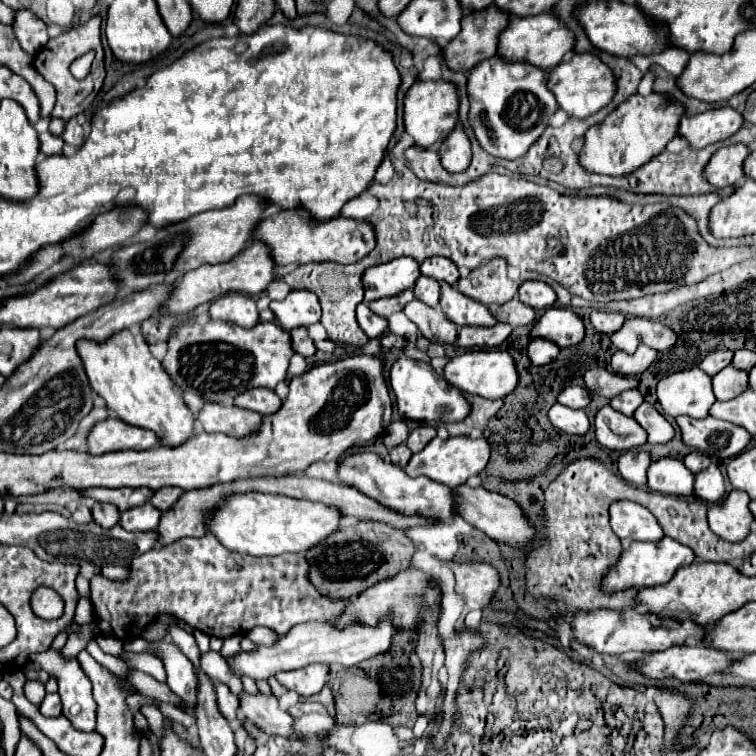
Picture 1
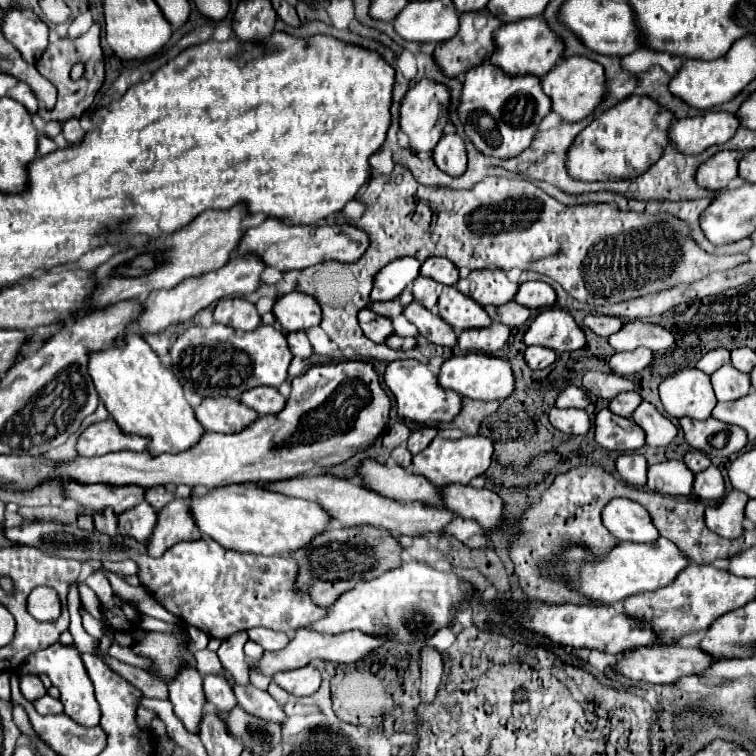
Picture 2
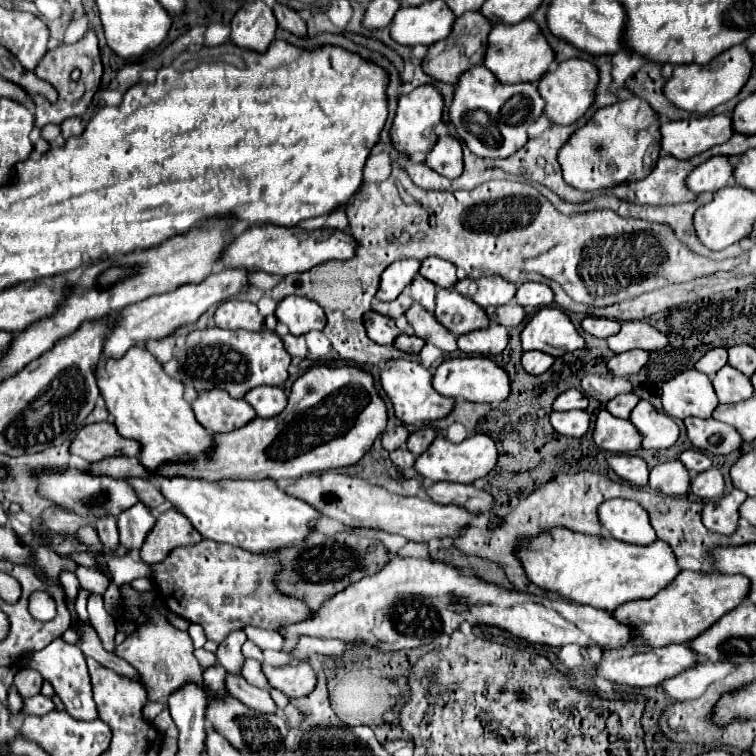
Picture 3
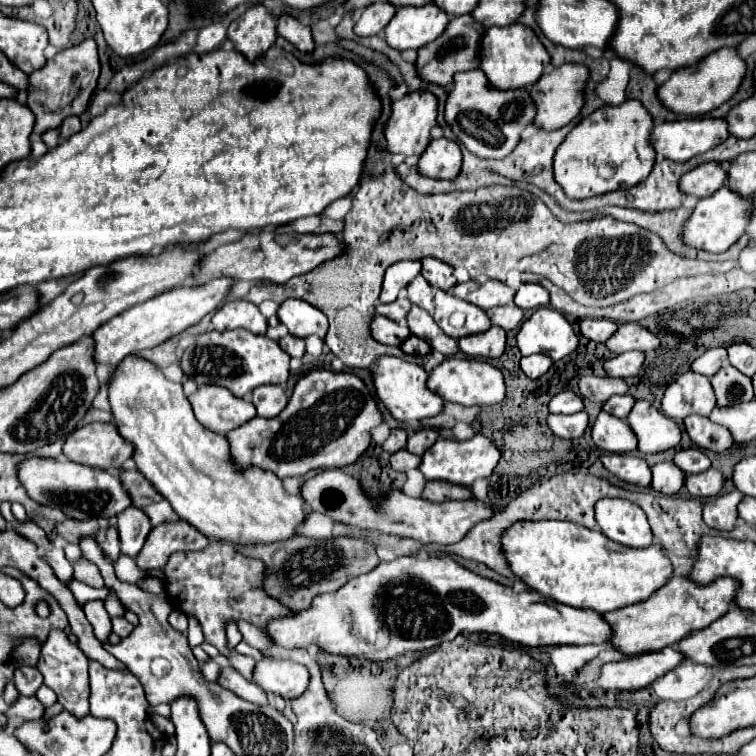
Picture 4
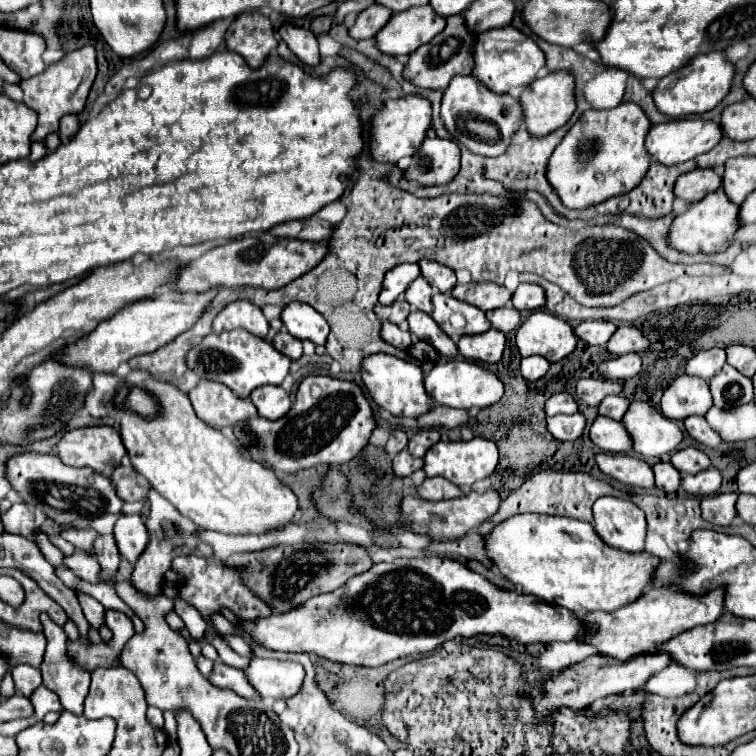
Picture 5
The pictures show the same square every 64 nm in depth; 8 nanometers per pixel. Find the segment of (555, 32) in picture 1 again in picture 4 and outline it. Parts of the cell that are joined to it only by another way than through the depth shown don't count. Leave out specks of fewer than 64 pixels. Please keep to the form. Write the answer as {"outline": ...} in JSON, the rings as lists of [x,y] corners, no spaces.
{"outline":[[[510,24],[504,28],[492,26],[482,36],[480,68],[488,74],[492,86],[496,86],[500,90],[536,84],[548,64],[550,64],[550,54],[538,40],[536,32],[524,24]]]}

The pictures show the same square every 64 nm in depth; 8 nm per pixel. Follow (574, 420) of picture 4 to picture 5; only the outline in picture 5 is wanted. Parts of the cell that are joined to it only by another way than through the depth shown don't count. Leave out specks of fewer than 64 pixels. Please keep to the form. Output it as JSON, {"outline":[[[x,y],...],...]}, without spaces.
{"outline":[[[576,412],[572,416],[550,416],[548,418],[548,430],[556,440],[576,440],[582,436],[586,426],[586,418]]]}

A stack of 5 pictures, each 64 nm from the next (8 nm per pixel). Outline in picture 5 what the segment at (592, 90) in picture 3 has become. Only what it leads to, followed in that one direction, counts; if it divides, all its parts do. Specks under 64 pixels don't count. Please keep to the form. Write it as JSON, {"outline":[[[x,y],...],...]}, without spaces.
{"outline":[[[568,70],[550,72],[546,76],[536,78],[534,82],[530,82],[520,94],[520,102],[524,106],[528,132],[534,134],[534,136],[546,136],[546,134],[558,130],[558,128],[562,128],[576,110],[574,90],[576,90],[576,80],[574,80],[572,72],[568,72]]]}

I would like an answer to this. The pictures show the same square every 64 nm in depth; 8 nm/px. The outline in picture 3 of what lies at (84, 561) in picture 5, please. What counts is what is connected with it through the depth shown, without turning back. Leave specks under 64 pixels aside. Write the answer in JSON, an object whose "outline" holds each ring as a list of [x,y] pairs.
{"outline":[[[80,566],[80,570],[76,570],[76,576],[78,576],[82,588],[86,588],[94,594],[100,594],[100,596],[104,596],[106,588],[110,586],[110,580],[106,576],[102,576],[98,570],[88,570],[88,568]]]}

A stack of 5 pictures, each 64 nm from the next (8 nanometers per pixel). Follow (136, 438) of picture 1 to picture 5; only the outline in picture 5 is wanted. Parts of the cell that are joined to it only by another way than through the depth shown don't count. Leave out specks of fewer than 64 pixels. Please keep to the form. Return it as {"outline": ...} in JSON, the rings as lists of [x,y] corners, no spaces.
{"outline":[[[86,426],[70,430],[58,442],[56,452],[64,464],[88,466],[108,476],[128,454],[114,426]]]}

